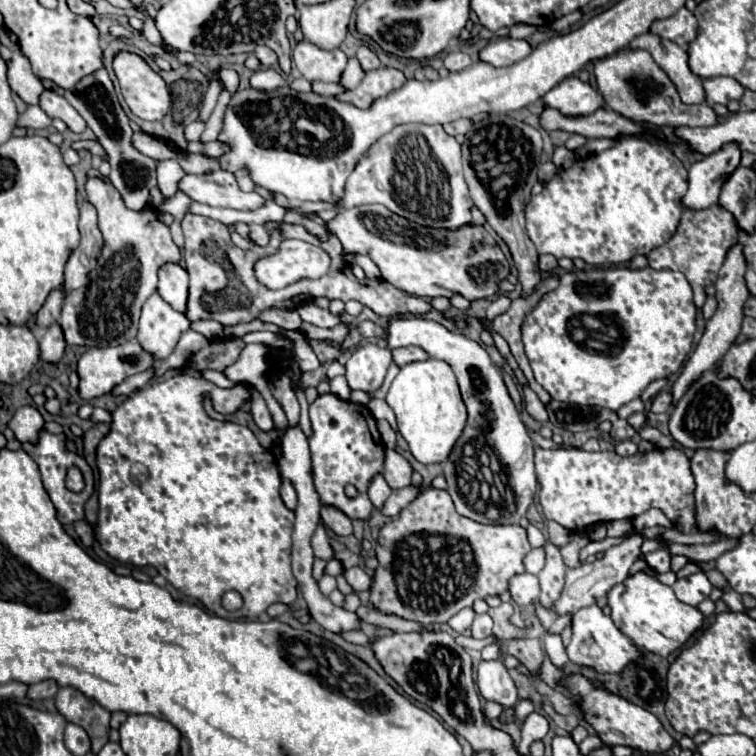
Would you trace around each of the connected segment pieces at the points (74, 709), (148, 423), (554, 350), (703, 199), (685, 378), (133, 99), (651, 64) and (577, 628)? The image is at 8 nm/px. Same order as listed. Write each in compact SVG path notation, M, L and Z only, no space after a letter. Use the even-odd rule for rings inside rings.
M61 687L55 695L57 711L69 721L83 727L91 739L95 755L109 741L109 719L111 713L99 703L87 699L73 687Z
M177 375L165 381L157 381L147 385L141 391L135 391L135 395L127 397L115 411L113 411L113 423L111 431L101 439L96 452L96 465L99 470L99 482L97 487L99 503L99 523L97 523L97 539L105 553L109 553L113 559L145 567L155 567L177 591L181 591L185 597L199 599L209 611L213 611L219 617L225 619L255 619L261 613L267 611L271 603L293 603L297 599L297 585L291 571L291 529L295 521L295 513L285 507L281 495L279 495L279 467L273 457L273 453L257 441L255 433L249 427L229 423L229 421L215 421L211 419L203 409L203 395L211 397L223 397L223 388L199 377L185 377ZM135 463L141 463L141 479L135 479L131 469ZM225 591L237 591L243 597L243 607L237 611L225 611L221 605L221 597Z
M599 267L599 269L583 269L583 271L571 271L561 275L559 287L551 293L547 293L537 309L525 317L523 323L523 343L525 353L531 361L533 375L539 385L543 385L553 399L575 403L575 405L597 405L597 407L609 407L617 411L621 405L637 399L641 391L647 389L649 383L657 379L667 379L669 375L677 373L687 355L691 353L693 335L695 335L695 317L697 307L693 303L693 291L687 283L685 275L671 269L627 269L627 267ZM579 315L615 315L621 323L627 341L623 347L615 351L595 351L589 349L583 341L583 333L575 325L571 329L571 323L577 321Z
M723 145L719 153L711 153L689 167L689 191L683 205L689 209L707 209L719 203L723 181L741 165L739 145Z
M735 243L729 251L727 251L727 257L723 261L723 267L719 271L719 279L715 281L715 297L717 297L717 311L715 315L707 321L705 325L705 331L703 331L703 337L697 345L697 349L693 351L693 355L689 357L687 365L683 367L679 379L675 381L671 393L673 393L673 403L677 403L681 399L681 395L687 391L687 387L705 371L705 369L711 369L713 365L717 365L721 359L723 359L723 353L727 353L727 349L733 345L735 337L739 335L741 331L741 321L743 321L743 305L745 301L749 299L749 289L747 289L747 281L745 281L745 271L747 271L747 261L743 257L743 245Z
M119 51L115 55L113 69L115 69L115 75L119 79L125 103L129 105L133 115L137 115L139 119L145 119L145 121L161 121L167 115L167 111L171 107L171 95L169 95L167 83L163 81L163 77L157 71L153 71L147 65L147 61L143 57L139 57L131 51Z
M625 47L619 53L613 53L611 57L595 61L595 79L605 105L631 121L669 127L709 127L719 121L709 105L685 105L679 99L673 81L643 49Z
M591 605L573 613L573 637L567 645L567 655L571 663L589 665L597 673L623 673L631 661L639 661L639 657L643 657L643 649L639 649L629 637L623 637L619 627L601 611L601 607Z

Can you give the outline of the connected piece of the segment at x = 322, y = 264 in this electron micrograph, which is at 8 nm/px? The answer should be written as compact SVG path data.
M287 239L281 243L279 253L261 259L255 265L257 279L269 289L281 289L295 283L301 277L323 277L327 273L331 257L317 245Z

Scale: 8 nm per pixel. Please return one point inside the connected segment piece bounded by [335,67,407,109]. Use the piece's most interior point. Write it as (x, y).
(378, 83)

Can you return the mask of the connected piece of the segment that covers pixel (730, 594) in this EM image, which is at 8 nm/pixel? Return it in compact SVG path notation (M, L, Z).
M727 589L727 591L725 591L723 601L727 603L727 607L729 607L731 611L745 611L745 607L743 607L743 603L741 603L741 595L735 593L733 589Z

